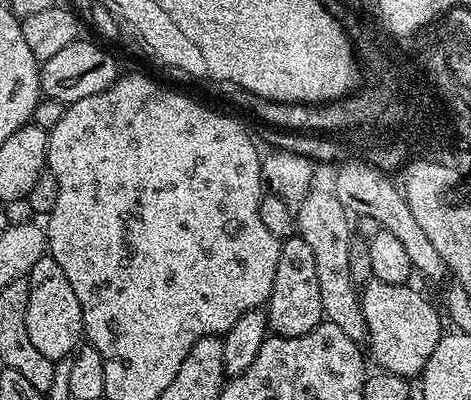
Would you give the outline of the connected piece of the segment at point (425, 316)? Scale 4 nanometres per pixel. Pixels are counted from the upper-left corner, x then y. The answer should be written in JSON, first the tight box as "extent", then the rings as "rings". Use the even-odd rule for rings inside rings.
{"extent":[359,277,443,379],"rings":[[[372,277],[360,287],[359,293],[361,307],[363,308],[363,320],[367,320],[367,332],[369,333],[367,339],[368,357],[372,361],[374,358],[380,369],[392,374],[398,374],[407,379],[420,375],[427,364],[427,360],[431,360],[431,352],[435,352],[435,344],[439,344],[443,333],[442,315],[439,310],[439,315],[437,315],[436,308],[413,287],[413,284],[383,284],[383,280]]]}

